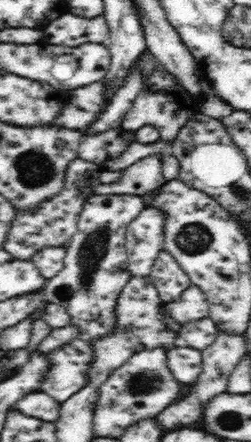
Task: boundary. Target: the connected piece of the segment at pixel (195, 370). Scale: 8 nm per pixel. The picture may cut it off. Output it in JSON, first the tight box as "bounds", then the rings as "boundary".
{"bounds":[166,343,202,383],"boundary":[[[181,343],[166,351],[167,367],[179,383],[193,383],[201,373],[202,355],[199,350]]]}

